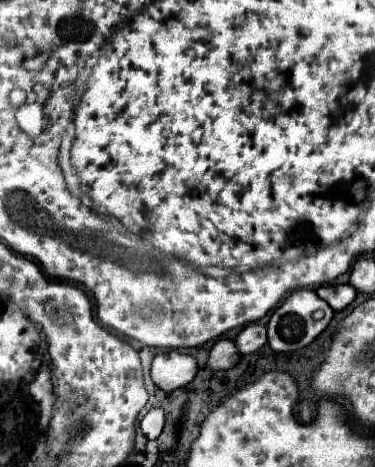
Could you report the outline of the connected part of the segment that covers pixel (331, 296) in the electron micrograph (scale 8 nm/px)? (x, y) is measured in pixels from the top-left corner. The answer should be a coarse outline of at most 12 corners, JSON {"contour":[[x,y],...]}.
{"contour":[[323,285],[315,293],[333,311],[345,309],[357,295],[351,285]]}

